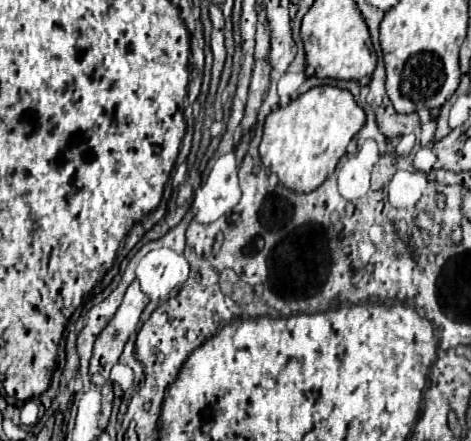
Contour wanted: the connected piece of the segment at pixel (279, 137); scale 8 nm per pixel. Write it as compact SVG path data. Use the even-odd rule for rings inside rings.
M337 86L311 88L285 108L273 110L263 128L259 146L261 162L279 176L279 182L295 192L313 192L347 152L351 138L363 128L367 116L349 90Z

